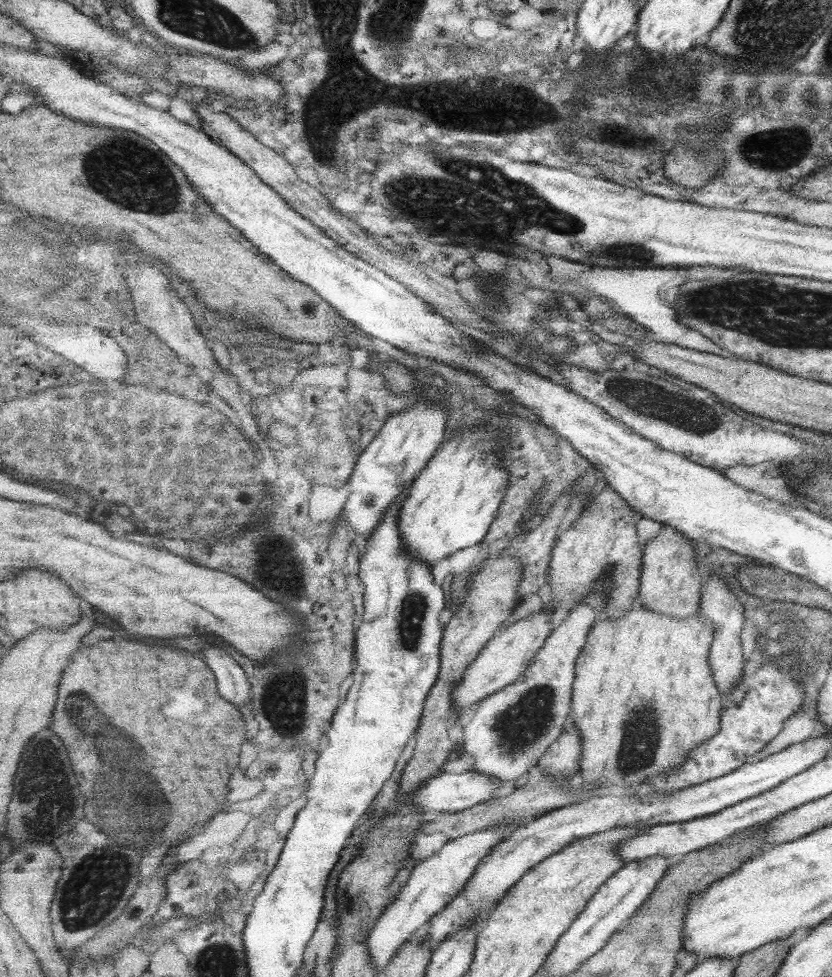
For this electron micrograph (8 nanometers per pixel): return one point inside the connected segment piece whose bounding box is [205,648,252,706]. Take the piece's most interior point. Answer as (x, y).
(233, 683)

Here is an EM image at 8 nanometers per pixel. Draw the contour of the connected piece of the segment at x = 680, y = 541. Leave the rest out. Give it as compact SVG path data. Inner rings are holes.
M665 524L663 531L644 547L643 570L638 603L673 618L693 617L700 610L703 591L701 557L691 547L687 536Z

